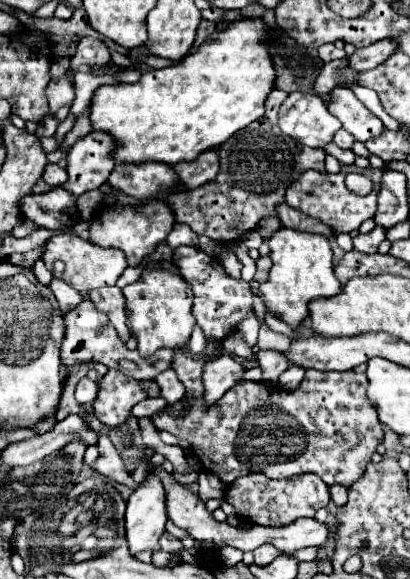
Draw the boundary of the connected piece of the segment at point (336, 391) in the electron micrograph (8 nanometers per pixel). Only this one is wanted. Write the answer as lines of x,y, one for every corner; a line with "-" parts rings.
176,352
172,366
178,380
184,384
186,394
184,400
188,402
188,412
174,418
166,414
166,408
152,416
152,422
158,430
166,430
176,438
188,438
194,456
202,462
206,470
218,474
224,484
234,482
238,476
246,476
250,472
264,472
270,478
288,478
292,474
314,472
318,474
328,486
334,482
350,488
370,464
376,446
382,442
384,430
378,422
378,414
366,396
368,378
364,374
350,372
318,372
306,370
304,380
292,392
282,390
278,386
266,382
238,382
232,386
216,404
202,408
202,372
208,360
194,352

